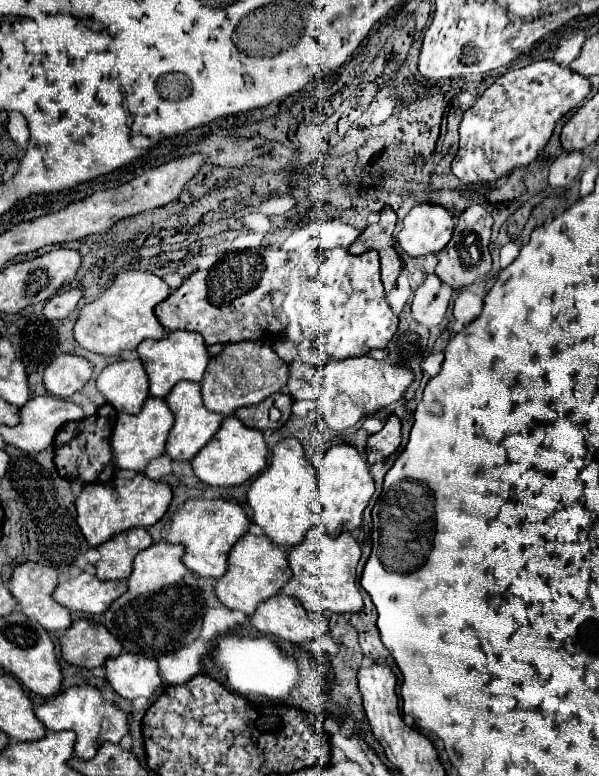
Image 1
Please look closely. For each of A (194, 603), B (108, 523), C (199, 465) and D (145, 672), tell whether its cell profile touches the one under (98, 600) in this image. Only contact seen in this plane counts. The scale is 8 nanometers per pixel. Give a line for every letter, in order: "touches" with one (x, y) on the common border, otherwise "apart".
A: touches (117, 599)
B: apart
C: apart
D: apart

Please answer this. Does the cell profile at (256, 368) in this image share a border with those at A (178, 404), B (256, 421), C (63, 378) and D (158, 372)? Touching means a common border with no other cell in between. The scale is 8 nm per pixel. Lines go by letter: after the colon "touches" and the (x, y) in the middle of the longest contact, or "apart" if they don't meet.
A: touches (206, 406)
B: touches (252, 405)
C: apart
D: touches (204, 370)

